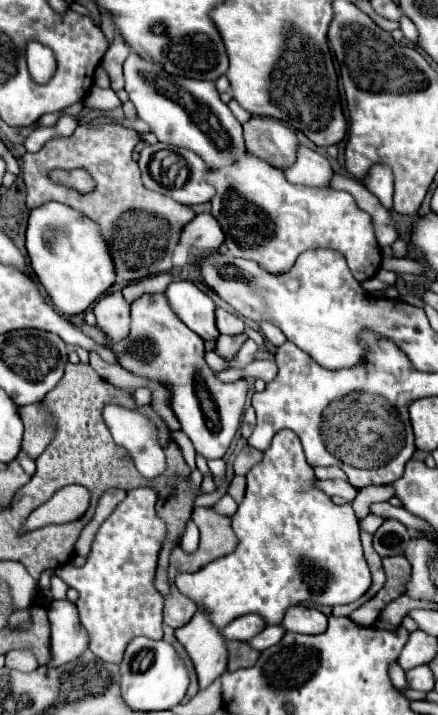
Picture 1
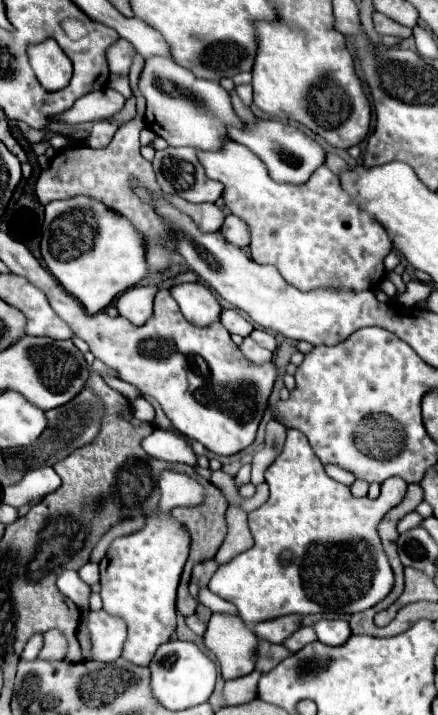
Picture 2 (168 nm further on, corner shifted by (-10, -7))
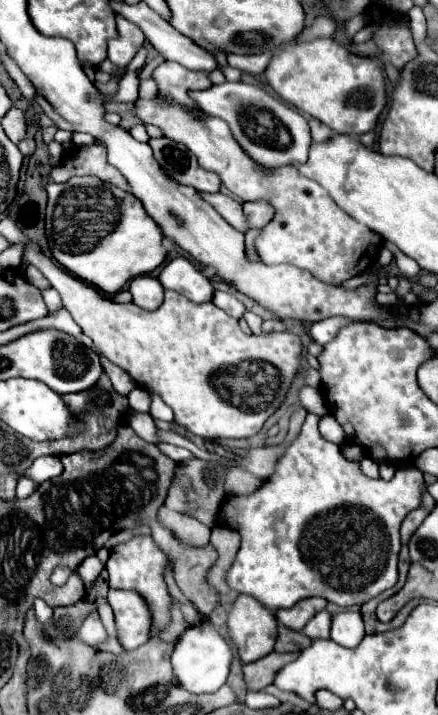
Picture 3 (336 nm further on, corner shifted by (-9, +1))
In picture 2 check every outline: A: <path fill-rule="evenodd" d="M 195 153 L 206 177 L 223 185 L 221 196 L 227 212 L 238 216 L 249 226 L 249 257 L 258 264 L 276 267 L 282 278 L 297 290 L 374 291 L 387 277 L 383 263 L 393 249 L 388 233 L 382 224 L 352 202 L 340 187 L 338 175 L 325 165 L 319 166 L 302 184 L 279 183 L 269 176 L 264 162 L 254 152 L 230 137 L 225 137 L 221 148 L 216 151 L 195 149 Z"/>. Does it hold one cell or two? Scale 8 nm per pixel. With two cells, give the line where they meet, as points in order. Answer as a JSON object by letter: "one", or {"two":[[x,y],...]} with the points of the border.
{"A":"one"}

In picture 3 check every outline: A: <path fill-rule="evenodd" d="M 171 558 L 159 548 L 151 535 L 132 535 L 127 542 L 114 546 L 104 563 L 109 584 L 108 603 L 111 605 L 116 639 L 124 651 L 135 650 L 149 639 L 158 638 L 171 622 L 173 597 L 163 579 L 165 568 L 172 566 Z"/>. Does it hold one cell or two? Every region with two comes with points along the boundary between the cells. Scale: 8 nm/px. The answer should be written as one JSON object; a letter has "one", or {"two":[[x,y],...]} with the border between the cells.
{"A":{"two":[[110,590],[130,590],[142,599],[149,613],[147,632],[149,638]]}}

